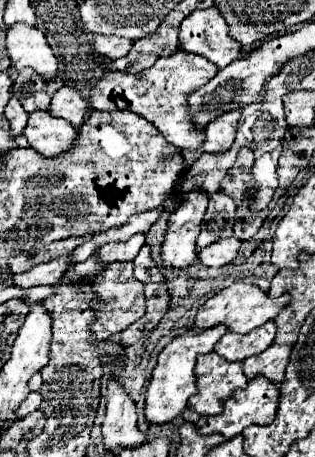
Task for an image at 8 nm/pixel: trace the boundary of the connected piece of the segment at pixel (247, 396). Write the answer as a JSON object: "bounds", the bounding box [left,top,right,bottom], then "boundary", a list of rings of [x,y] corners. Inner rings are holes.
{"bounds":[198,377,278,439],"boundary":[[[256,377],[248,383],[246,389],[234,391],[226,401],[224,401],[224,409],[220,415],[214,417],[206,417],[204,423],[198,425],[200,435],[210,435],[210,433],[222,433],[226,439],[232,439],[234,435],[242,433],[246,427],[250,425],[270,425],[274,421],[276,409],[278,409],[278,387],[274,383],[270,383],[266,377]]]}

